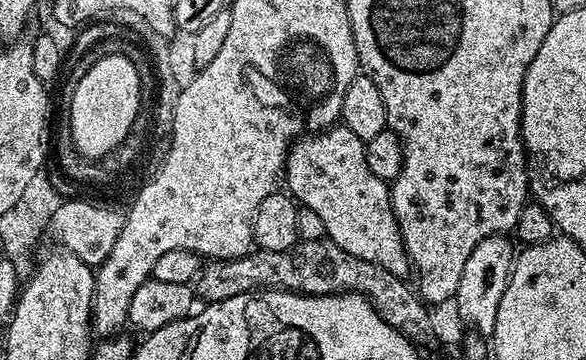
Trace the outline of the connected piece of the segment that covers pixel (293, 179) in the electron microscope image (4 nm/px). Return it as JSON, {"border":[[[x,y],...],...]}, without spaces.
{"border":[[[345,126],[323,128],[321,132],[306,134],[295,140],[286,155],[284,184],[289,195],[301,207],[313,210],[324,221],[325,239],[336,242],[340,250],[348,250],[348,254],[364,258],[364,262],[372,262],[397,276],[406,278],[411,275],[410,259],[392,210],[390,184],[372,174],[366,158],[366,141],[356,138],[352,130]]]}

